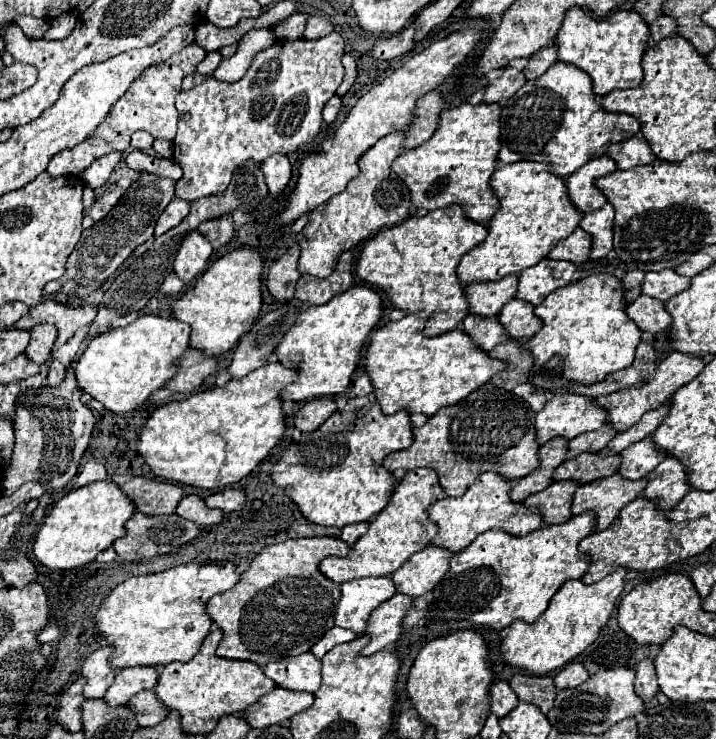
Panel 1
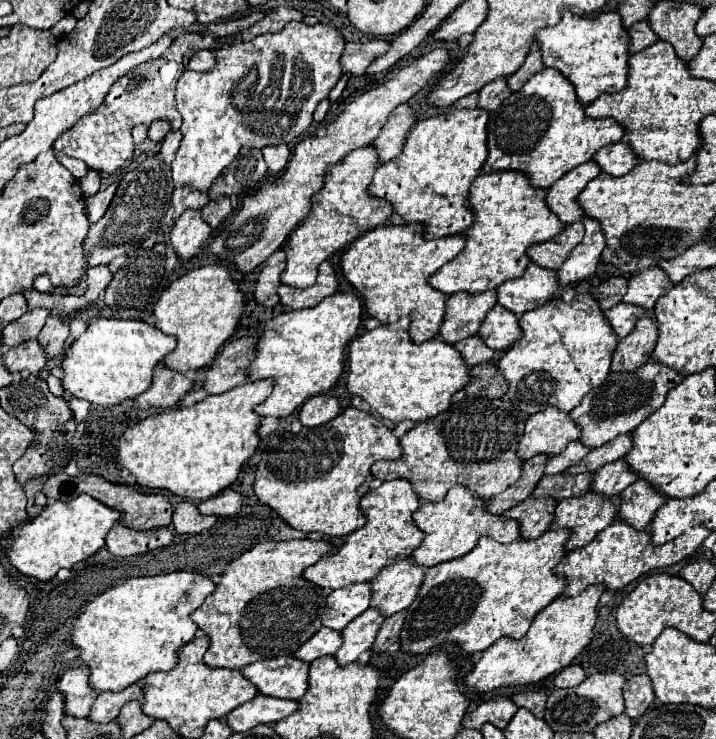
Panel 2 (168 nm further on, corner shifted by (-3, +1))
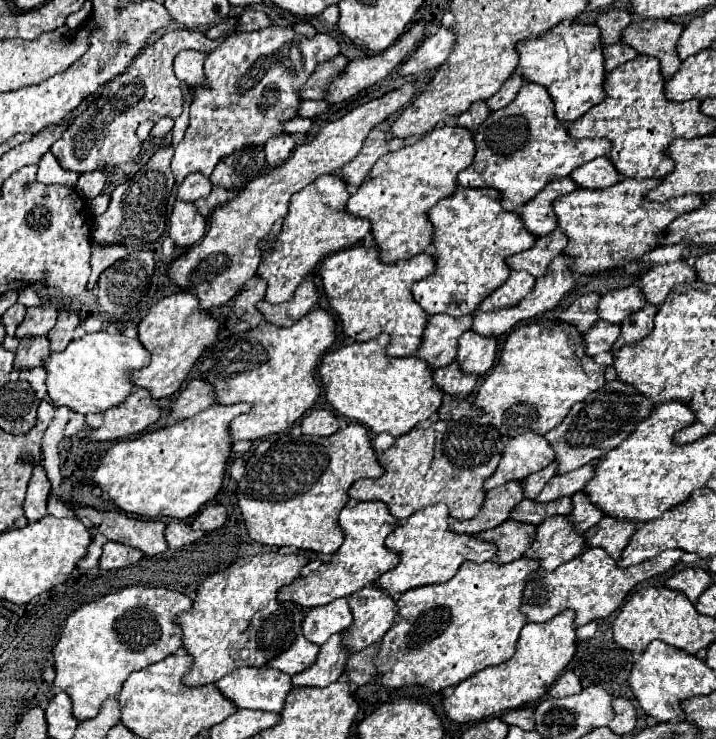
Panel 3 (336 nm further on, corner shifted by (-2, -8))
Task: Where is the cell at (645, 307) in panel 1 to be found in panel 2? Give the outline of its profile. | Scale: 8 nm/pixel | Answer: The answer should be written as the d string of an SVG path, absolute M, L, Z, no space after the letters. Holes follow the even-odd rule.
M618 303L616 307L606 311L606 319L614 327L618 337L626 337L634 331L634 325L636 325L638 317L644 317L646 313L648 313L648 309L642 309L642 305Z

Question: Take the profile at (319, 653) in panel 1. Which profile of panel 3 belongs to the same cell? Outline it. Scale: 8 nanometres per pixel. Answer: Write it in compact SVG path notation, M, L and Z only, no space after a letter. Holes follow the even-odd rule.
M299 634L293 640L293 646L289 646L289 650L283 650L281 654L277 654L277 658L271 658L271 662L267 662L267 666L281 670L285 674L297 674L297 672L303 672L305 668L309 668L315 662L317 654L319 654L319 646L311 644L309 640L305 640Z

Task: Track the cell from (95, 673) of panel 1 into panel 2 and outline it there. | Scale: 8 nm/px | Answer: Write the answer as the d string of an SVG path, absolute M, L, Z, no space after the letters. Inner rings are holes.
M86 665L68 669L62 679L58 681L58 691L64 693L66 699L66 713L74 717L86 717L90 713L90 705L94 703L94 689L90 689L90 669Z

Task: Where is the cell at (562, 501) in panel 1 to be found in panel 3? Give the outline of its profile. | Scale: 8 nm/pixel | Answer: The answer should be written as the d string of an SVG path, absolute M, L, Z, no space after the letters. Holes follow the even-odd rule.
M505 520L497 528L485 530L481 534L477 534L475 538L485 540L485 542L493 542L497 546L497 556L495 556L497 560L495 562L507 564L507 562L519 560L523 556L523 552L529 548L529 544L535 538L535 526L515 522L515 520Z

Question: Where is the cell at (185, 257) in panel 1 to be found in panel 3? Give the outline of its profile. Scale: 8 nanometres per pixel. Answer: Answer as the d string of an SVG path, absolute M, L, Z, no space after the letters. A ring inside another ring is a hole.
M177 200L169 218L169 236L181 248L189 248L205 234L205 218L197 214L195 204Z

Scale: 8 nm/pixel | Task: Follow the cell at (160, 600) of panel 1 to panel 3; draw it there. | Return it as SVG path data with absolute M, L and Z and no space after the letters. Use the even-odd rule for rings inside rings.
M127 586L119 592L81 604L65 620L61 638L53 648L55 680L51 690L65 692L73 702L73 718L93 718L109 696L121 692L131 672L143 670L181 648L181 630L173 624L179 612L191 608L191 600L175 590Z

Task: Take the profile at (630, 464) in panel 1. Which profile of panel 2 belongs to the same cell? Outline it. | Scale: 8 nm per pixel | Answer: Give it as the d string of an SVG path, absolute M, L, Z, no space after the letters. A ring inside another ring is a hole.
M622 457L618 461L612 461L612 463L604 465L602 469L598 469L590 489L596 493L602 493L606 497L612 497L612 495L622 493L622 489L626 489L634 481L638 481L638 473L634 473L634 469L630 471L626 465L626 459Z

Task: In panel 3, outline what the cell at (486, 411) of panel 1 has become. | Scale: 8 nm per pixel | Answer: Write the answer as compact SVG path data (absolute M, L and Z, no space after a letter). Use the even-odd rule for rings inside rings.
M439 420L429 428L413 428L399 436L389 450L377 456L385 474L375 480L357 480L349 488L349 498L357 502L385 502L389 512L399 520L409 518L419 508L443 502L449 506L451 518L469 520L479 514L485 500L483 482L495 472L501 452L503 438L491 426L473 426L473 420L465 420L463 424Z

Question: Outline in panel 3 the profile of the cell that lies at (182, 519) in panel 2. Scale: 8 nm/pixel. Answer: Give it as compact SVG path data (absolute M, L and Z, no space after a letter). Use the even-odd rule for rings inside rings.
M173 520L171 524L167 524L165 528L165 540L169 544L169 548L181 548L185 544L193 544L203 536L203 530L191 530L189 524Z

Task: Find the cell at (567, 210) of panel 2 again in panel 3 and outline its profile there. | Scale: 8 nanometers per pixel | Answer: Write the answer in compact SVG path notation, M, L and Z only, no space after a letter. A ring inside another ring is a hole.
M559 178L559 180L549 182L535 198L531 198L525 206L519 208L525 228L537 236L545 236L551 230L555 230L557 220L553 216L553 206L551 206L553 200L559 196L565 196L577 188L579 186L575 182L571 182L571 178Z

